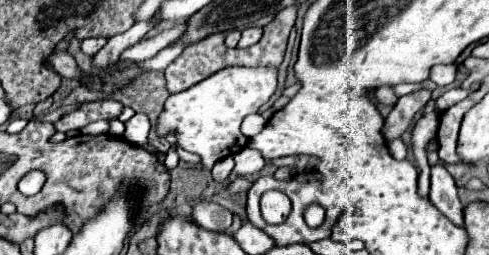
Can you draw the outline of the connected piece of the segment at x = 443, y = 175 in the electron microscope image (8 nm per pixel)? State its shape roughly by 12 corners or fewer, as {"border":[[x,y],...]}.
{"border":[[431,166],[429,200],[463,226],[463,204],[451,174]]}

